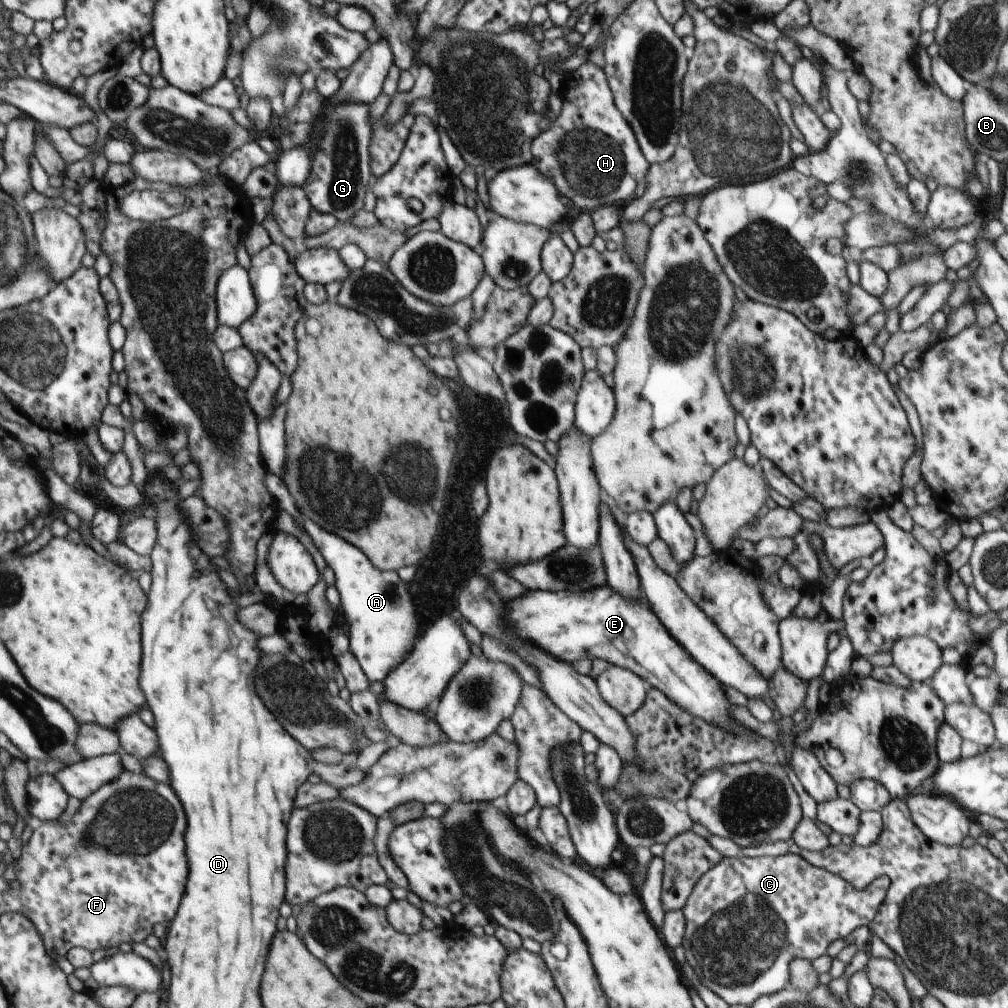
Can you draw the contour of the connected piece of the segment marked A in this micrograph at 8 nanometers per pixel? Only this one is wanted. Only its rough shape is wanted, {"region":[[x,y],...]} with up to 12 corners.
{"region":[[304,517],[349,651],[383,682],[418,642],[406,583]]}

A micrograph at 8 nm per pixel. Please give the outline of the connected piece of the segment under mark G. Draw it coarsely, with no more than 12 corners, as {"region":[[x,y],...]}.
{"region":[[366,104],[328,108],[303,186],[315,210],[351,221],[364,208]]}

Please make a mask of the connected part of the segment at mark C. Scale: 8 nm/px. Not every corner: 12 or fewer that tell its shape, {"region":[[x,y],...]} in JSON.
{"region":[[798,854],[723,858],[682,914],[686,963],[729,1006],[869,926],[865,890]]}

